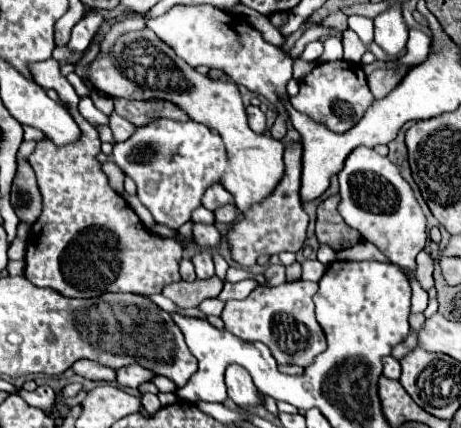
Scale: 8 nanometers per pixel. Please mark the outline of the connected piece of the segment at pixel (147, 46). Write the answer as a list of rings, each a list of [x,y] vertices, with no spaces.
[[[143,28],[139,32],[129,32],[121,36],[111,54],[97,56],[93,62],[79,66],[75,70],[81,78],[89,78],[97,90],[103,90],[111,98],[129,98],[129,100],[151,100],[163,98],[175,102],[179,108],[191,114],[191,120],[205,124],[221,134],[227,156],[229,168],[225,170],[221,184],[233,194],[235,206],[245,214],[251,210],[253,204],[265,200],[273,194],[277,184],[285,174],[283,164],[283,144],[275,138],[261,136],[253,132],[247,124],[245,106],[241,102],[241,94],[233,82],[209,80],[203,74],[197,74],[191,66],[175,56],[175,52],[159,42],[151,30]]]

